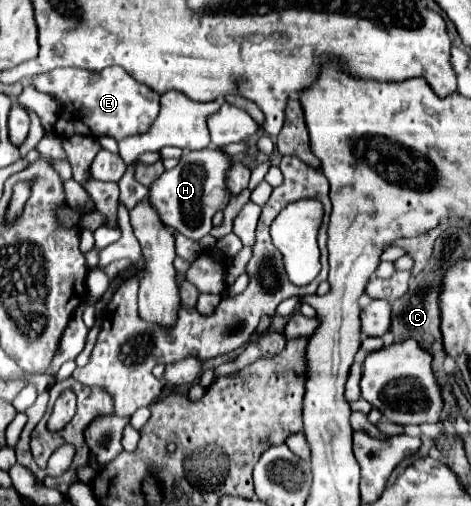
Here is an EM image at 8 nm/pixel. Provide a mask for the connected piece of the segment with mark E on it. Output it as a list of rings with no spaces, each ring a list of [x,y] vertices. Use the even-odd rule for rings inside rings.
[[[109,66],[103,72],[85,72],[81,68],[57,68],[53,72],[33,76],[33,86],[35,90],[57,98],[61,114],[55,132],[61,138],[81,134],[93,138],[109,136],[119,142],[127,136],[147,132],[159,112],[159,94],[133,80],[121,66]],[[65,102],[71,106],[71,112],[79,122],[77,128],[65,128]]]

